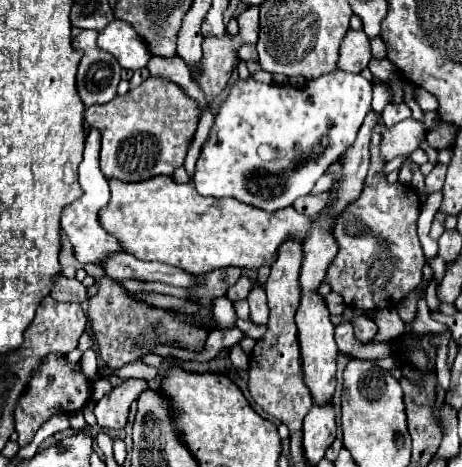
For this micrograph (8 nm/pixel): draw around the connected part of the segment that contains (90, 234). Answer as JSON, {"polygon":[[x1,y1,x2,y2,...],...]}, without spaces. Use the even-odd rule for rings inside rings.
{"polygon":[[87,128,85,136,85,150,83,150,83,162,79,164,79,184,83,188,83,196,75,200,69,208,65,208,61,218,61,228,69,236,73,244,73,252,79,264,97,264,103,266,103,262,119,252,125,252,119,240,105,232,105,228,99,222,99,210,107,206,109,202,109,182,103,178,103,172,99,168,99,148,101,148,101,132,95,128]]}

